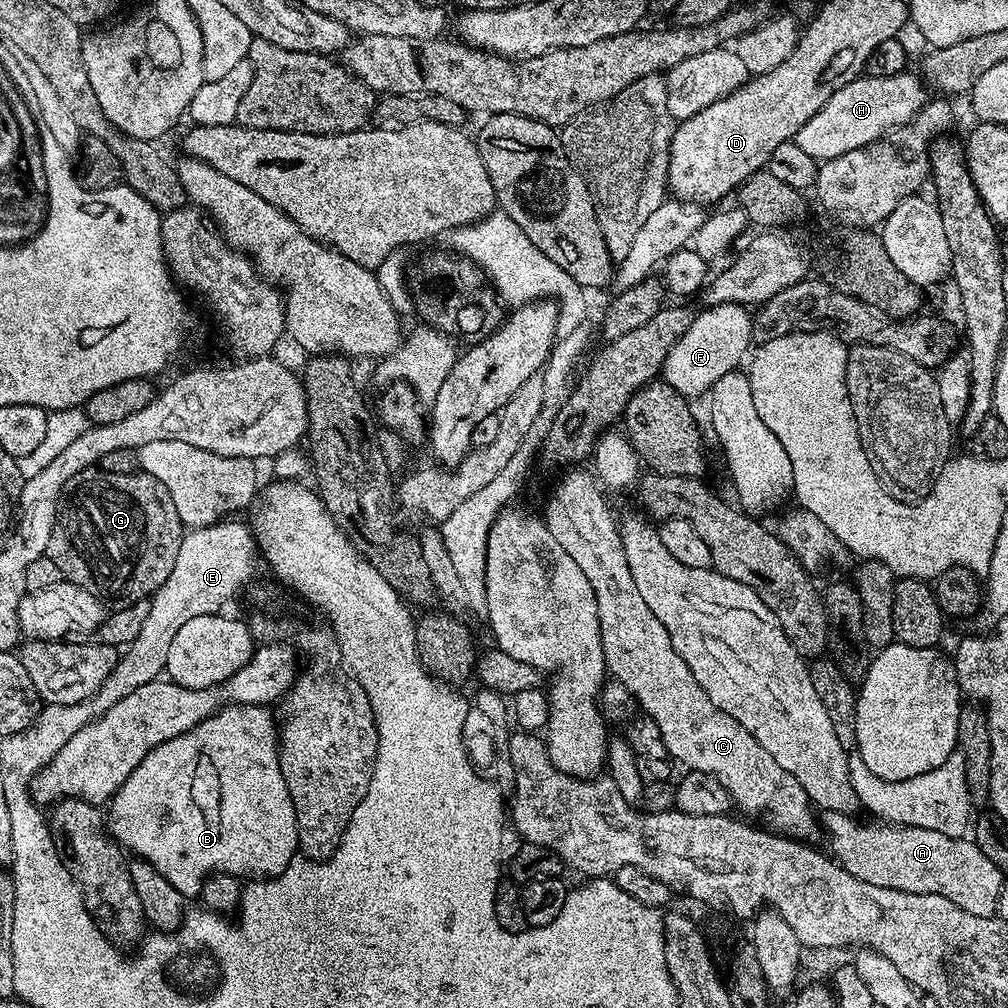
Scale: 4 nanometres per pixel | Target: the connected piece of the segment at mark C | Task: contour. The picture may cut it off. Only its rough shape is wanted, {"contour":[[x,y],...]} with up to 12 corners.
{"contour":[[595,475],[542,513],[590,578],[607,675],[668,756],[812,838],[806,790],[694,682],[623,559]]}

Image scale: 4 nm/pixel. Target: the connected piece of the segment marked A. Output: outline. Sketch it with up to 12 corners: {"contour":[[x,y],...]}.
{"contour":[[824,812],[827,851],[870,886],[995,916],[1006,882],[968,838]]}

